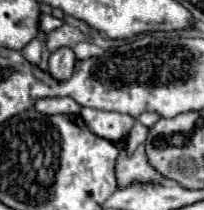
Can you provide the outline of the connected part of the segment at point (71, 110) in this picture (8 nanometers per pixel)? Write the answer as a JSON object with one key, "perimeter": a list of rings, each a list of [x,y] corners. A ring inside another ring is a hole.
{"perimeter":[[[41,98],[35,102],[35,110],[41,114],[79,114],[81,106],[73,98]]]}

